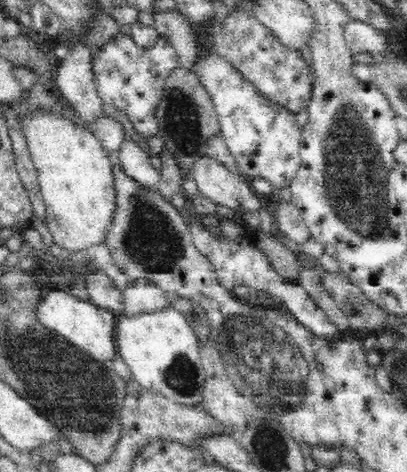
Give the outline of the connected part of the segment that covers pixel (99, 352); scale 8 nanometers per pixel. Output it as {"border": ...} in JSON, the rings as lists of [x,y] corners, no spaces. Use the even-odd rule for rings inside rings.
{"border":[[[50,288],[46,296],[37,305],[33,317],[45,329],[62,338],[66,344],[86,353],[96,361],[105,361],[112,359],[115,354],[112,332],[114,315],[110,310],[81,301],[66,291]]]}

